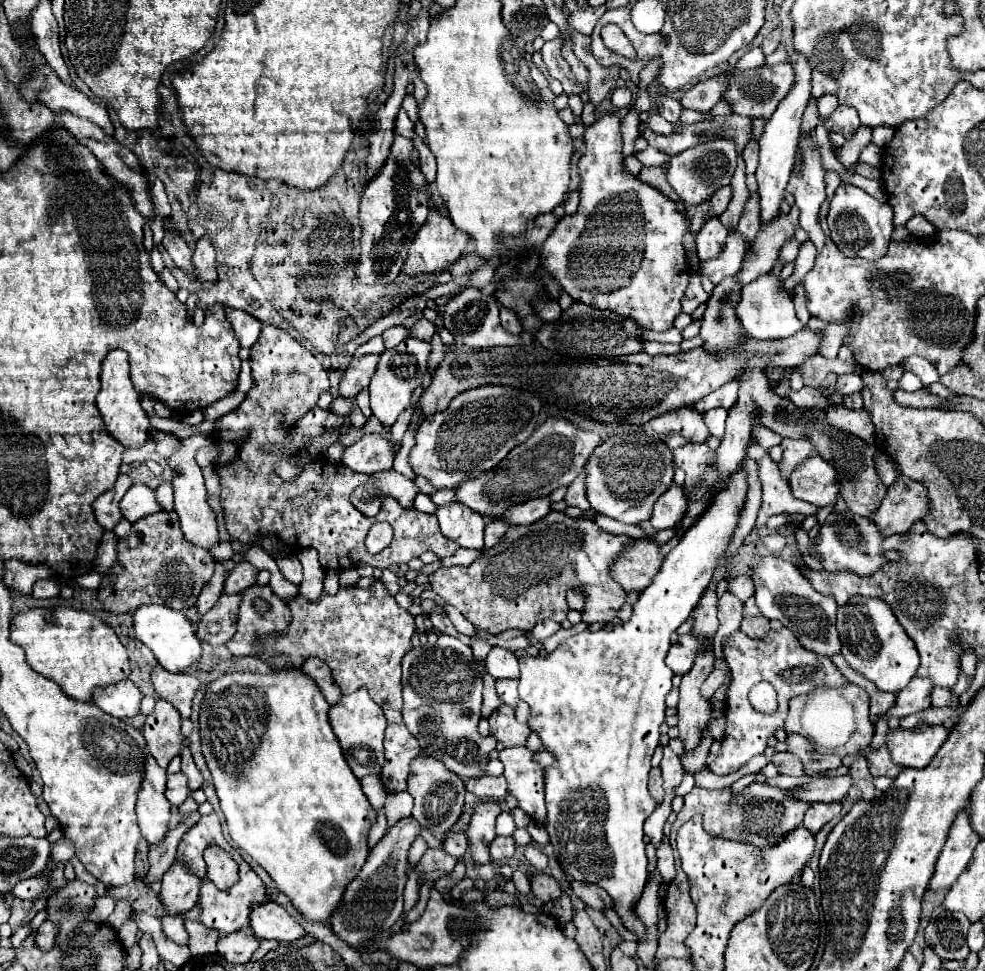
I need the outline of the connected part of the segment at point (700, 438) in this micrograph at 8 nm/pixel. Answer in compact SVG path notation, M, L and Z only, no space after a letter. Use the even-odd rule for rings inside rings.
M691 407L668 411L652 419L649 424L657 434L660 434L660 430L675 431L691 443L705 443L710 435L703 423L703 415L695 413Z

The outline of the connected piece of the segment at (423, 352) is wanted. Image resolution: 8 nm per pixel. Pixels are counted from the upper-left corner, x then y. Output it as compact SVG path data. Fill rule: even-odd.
M409 337L409 339L403 339L397 347L385 349L385 351L381 353L377 371L373 373L371 383L369 383L369 393L371 393L371 409L373 409L373 415L375 415L383 425L391 427L391 425L395 423L397 415L403 413L403 411L409 407L413 389L415 389L417 385L421 385L421 379L423 379L423 375L427 373L429 351L431 351L431 345L429 345L429 343L419 341L419 339L415 339L415 337Z

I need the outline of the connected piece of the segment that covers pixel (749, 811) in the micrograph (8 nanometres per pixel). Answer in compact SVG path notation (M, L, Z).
M751 783L739 795L733 795L731 789L709 791L709 789L693 787L691 793L685 795L685 805L677 813L677 821L673 823L671 835L669 835L669 843L671 843L674 851L676 862L680 861L676 847L677 832L679 831L679 827L683 823L687 823L693 815L703 815L703 827L713 837L725 837L725 839L733 839L733 841L745 841L745 843L753 843L753 845L757 845L761 849L775 845L789 831L793 831L795 827L801 825L803 815L805 815L807 807L809 807L809 803L793 801L785 793L787 791L773 789L773 787L767 787L763 783Z

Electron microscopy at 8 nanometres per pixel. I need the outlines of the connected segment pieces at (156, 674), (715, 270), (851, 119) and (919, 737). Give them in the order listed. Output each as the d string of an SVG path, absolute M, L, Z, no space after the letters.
M157 665L151 673L151 681L153 681L155 693L161 699L169 701L181 713L181 717L191 715L191 701L195 691L201 685L197 677L189 673L169 673L161 665Z
M731 231L731 235L727 235L721 255L717 255L717 259L705 261L705 267L701 267L701 275L709 277L713 285L719 285L725 277L731 277L739 271L747 249L749 241L737 231Z
M839 105L837 111L833 111L833 117L823 119L823 125L825 125L825 129L829 129L829 131L841 133L845 139L851 139L851 137L855 135L855 131L859 129L861 121L859 121L857 111L853 111L853 107Z
M919 725L915 729L891 729L887 733L887 747L893 763L899 767L923 769L945 743L949 731L943 725Z

